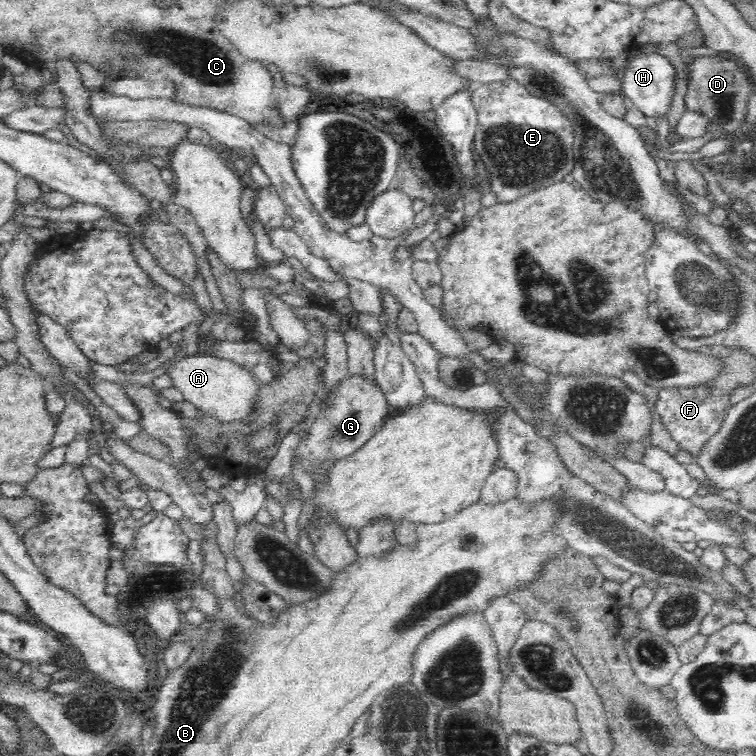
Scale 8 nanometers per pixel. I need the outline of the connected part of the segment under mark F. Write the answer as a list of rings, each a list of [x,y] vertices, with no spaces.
[[[702,386],[694,388],[666,388],[660,389],[655,403],[656,414],[668,430],[671,438],[675,440],[682,451],[690,452],[694,461],[698,458],[704,443],[720,428],[722,419],[727,410],[732,406],[730,397],[722,393],[708,395],[708,391]]]

